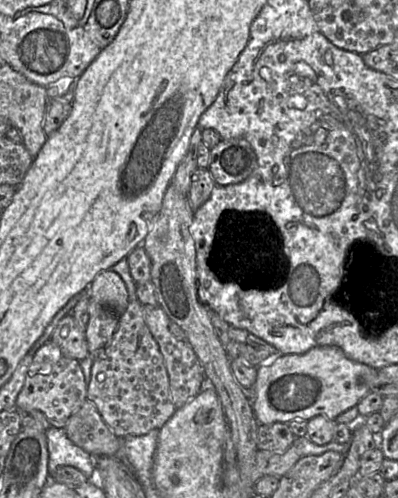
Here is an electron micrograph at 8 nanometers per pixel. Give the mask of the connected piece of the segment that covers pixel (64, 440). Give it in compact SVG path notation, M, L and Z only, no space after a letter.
M50 427L45 432L48 449L48 473L50 479L61 466L72 466L90 480L94 470L94 458L76 446L66 435L64 428Z

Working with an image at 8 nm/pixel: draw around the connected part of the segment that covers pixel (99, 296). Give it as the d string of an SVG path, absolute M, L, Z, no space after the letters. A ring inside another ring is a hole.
M112 271L99 272L89 285L89 297L121 315L129 304L129 295L122 278Z

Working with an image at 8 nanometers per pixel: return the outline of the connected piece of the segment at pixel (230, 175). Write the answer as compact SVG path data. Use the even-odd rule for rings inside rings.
M244 139L221 140L210 149L208 170L216 185L240 183L246 180L256 167L256 154Z

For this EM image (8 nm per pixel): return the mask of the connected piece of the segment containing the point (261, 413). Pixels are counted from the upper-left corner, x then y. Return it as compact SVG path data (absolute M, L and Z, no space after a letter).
M318 346L304 354L277 355L258 366L257 379L246 392L260 425L308 421L318 415L336 420L371 392L377 373L378 369L349 359L336 346Z

